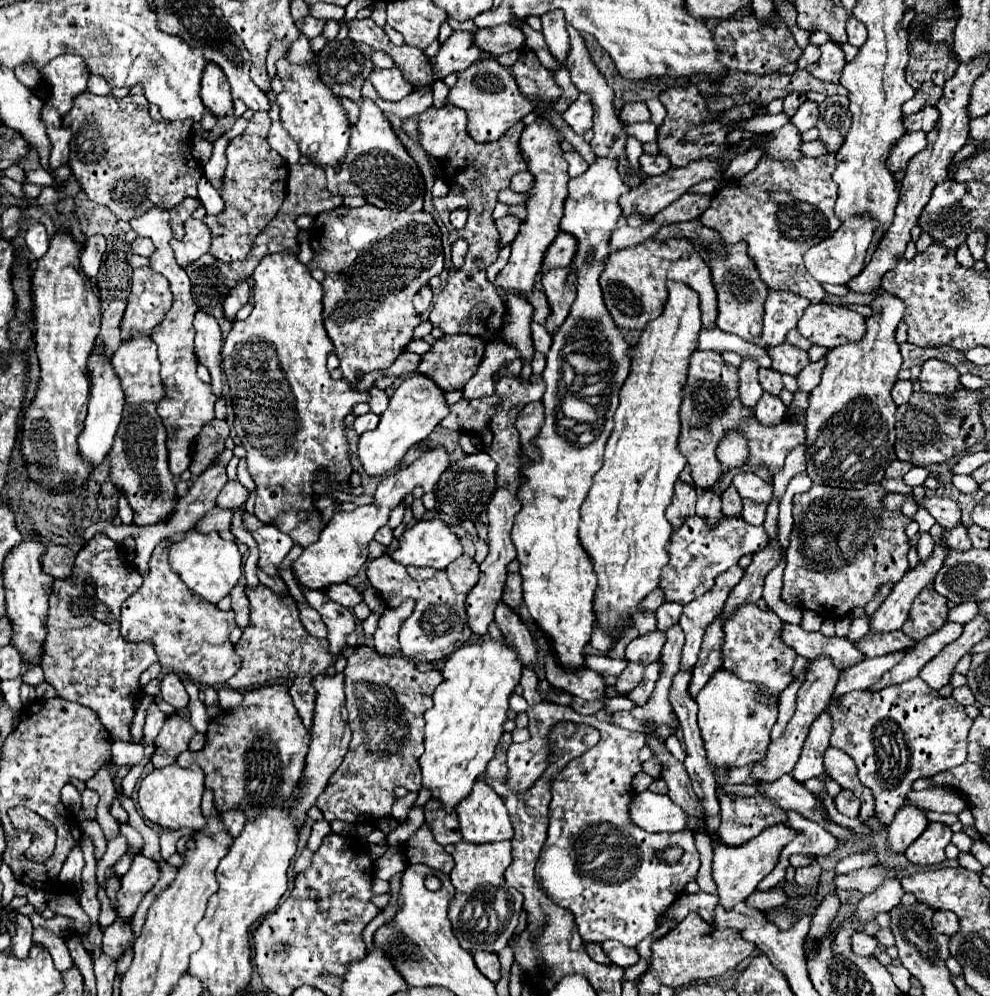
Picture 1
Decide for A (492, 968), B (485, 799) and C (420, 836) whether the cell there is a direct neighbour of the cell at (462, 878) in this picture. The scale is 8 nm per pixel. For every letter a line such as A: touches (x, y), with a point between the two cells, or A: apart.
A: touches (486, 950)
B: touches (486, 842)
C: touches (453, 865)

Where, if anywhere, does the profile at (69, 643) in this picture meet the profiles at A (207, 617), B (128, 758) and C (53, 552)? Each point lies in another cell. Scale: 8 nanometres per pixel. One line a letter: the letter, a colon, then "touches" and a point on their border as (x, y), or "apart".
A: touches (120, 624)
B: touches (122, 739)
C: touches (70, 571)

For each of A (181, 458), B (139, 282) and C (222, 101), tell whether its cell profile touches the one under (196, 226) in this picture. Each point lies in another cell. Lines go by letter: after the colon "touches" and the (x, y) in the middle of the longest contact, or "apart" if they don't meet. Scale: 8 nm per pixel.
A: touches (174, 254)
B: apart
C: apart

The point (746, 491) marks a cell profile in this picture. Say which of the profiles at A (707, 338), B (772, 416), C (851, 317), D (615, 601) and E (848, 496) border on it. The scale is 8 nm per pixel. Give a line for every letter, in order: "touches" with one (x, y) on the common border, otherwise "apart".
A: apart
B: apart
C: apart
D: apart
E: apart

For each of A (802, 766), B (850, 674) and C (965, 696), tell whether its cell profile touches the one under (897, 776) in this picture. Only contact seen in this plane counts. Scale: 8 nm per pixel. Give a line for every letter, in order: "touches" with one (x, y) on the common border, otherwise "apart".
A: touches (831, 726)
B: touches (853, 690)
C: touches (957, 701)

